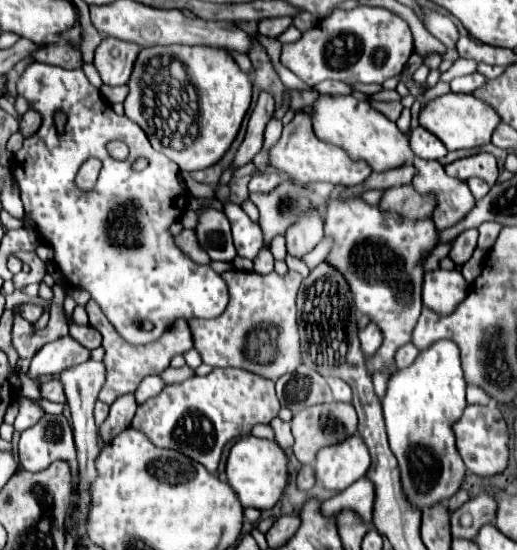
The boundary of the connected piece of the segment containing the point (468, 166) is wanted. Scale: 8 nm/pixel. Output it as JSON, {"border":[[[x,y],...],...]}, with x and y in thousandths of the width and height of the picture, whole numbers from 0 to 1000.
{"border":[[[923,278],[868,296],[865,315],[892,329],[903,329],[907,322],[926,322],[934,329],[946,329],[946,336],[954,340],[961,329],[961,293],[950,278]]]}

